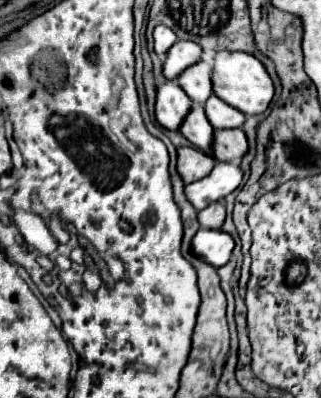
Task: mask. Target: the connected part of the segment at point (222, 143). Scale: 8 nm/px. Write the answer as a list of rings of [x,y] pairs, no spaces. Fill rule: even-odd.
[[[220,129],[214,131],[212,137],[212,157],[216,161],[240,163],[244,153],[248,151],[246,135],[242,129]]]

